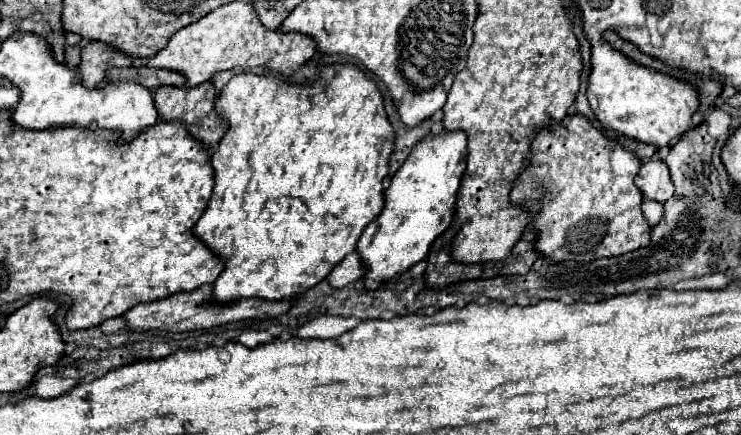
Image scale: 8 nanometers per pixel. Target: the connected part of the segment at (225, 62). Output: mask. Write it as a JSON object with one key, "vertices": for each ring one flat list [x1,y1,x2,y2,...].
{"vertices":[[230,2,224,4,198,22,178,30,166,48,158,50,150,60,148,68,166,68,186,78,186,88,194,88,202,82,212,80,216,72,232,68,270,68,274,72,292,76,304,62,314,56,314,42,298,32,284,34,282,30,266,30,250,4]]}

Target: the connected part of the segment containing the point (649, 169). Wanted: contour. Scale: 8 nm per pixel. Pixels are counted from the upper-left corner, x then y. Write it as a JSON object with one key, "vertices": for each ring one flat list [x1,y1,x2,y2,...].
{"vertices":[[654,158,642,164,640,172,634,178,636,186,642,190,644,198,656,200,656,202,666,202,674,194,674,184,668,174,668,166]]}

